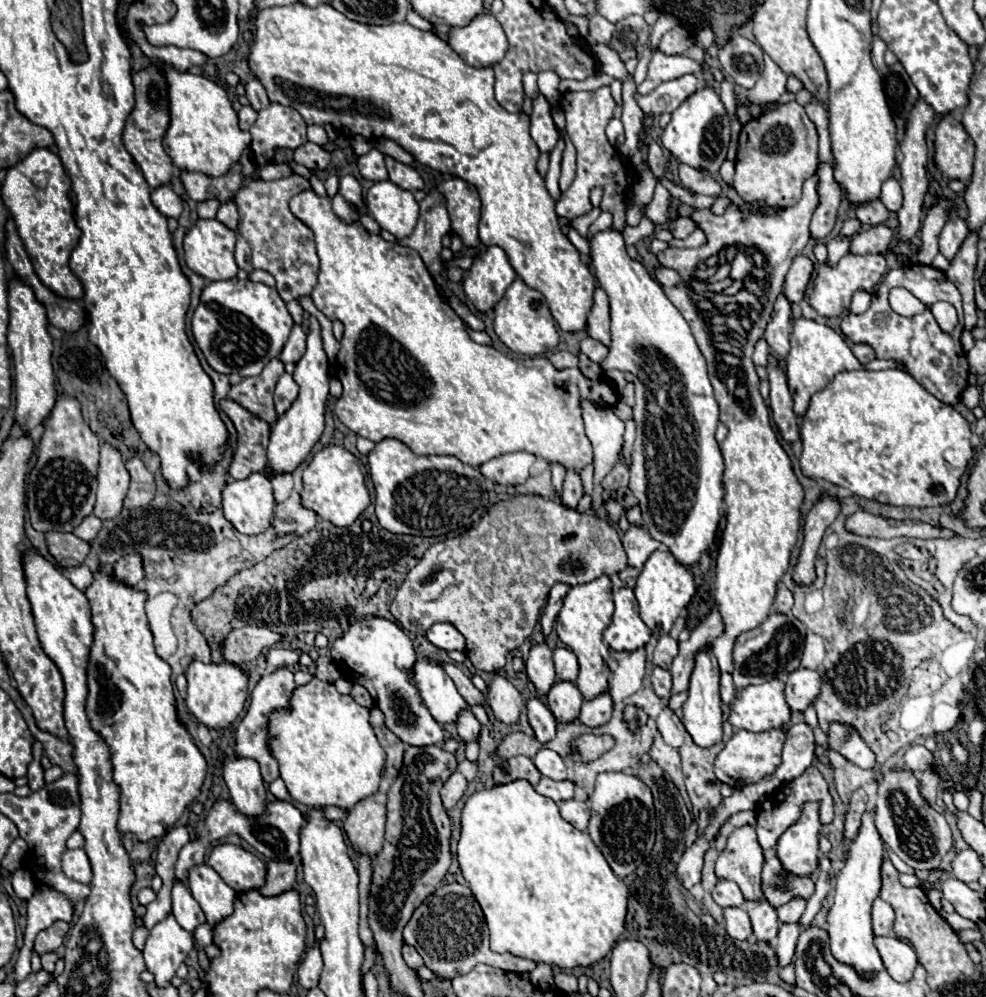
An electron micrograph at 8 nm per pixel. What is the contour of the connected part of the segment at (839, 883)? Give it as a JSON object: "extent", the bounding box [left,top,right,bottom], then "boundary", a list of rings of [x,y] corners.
{"extent":[828,813,884,979],"boundary":[[[864,813],[862,827],[854,843],[850,845],[846,867],[836,875],[834,899],[828,911],[828,937],[830,937],[830,951],[838,963],[850,965],[862,979],[872,979],[876,973],[884,969],[880,953],[874,947],[874,933],[870,923],[870,909],[872,901],[880,893],[880,865],[882,865],[882,839],[874,827],[874,813]]]}

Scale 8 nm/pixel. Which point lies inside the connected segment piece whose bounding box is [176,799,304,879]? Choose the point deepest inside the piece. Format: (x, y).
(275, 832)

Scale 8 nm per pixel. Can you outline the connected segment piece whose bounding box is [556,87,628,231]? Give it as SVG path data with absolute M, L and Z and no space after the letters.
M608 87L596 89L596 91L578 91L578 93L564 93L562 97L562 109L566 115L566 131L576 147L576 179L568 187L566 193L562 193L562 199L556 203L556 213L566 219L576 219L582 215L588 215L592 211L590 203L590 191L598 185L604 187L604 197L600 203L602 211L610 211L614 215L614 225L620 227L620 231L626 227L626 209L624 209L624 189L628 185L628 171L626 163L618 155L618 151L608 143L606 139L606 125L612 119L614 111L614 99L610 95Z

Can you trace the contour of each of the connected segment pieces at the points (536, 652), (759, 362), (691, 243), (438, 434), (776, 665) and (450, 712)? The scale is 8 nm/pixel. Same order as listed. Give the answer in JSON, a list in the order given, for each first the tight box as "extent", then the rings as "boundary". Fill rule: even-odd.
[{"extent":[526,643,556,695],"boundary":[[[546,643],[530,649],[530,657],[526,661],[526,673],[540,695],[546,695],[552,689],[552,685],[556,683],[556,673],[552,663],[552,651],[548,649]]]},{"extent":[754,339,769,367],"boundary":[[[760,339],[758,343],[756,343],[756,351],[754,351],[754,363],[756,366],[767,367],[768,365],[768,355],[769,355],[769,347],[764,339]]]},{"extent":[668,229,706,247],"boundary":[[[694,229],[686,239],[672,239],[668,245],[672,247],[702,247],[706,243],[706,233],[702,229]]]},{"extent":[290,189,618,471],"boundary":[[[312,189],[300,191],[298,195],[294,195],[290,199],[290,211],[312,229],[314,233],[314,241],[316,241],[316,251],[320,257],[320,269],[318,269],[318,283],[312,289],[310,297],[314,301],[314,305],[330,319],[330,321],[342,321],[344,325],[344,337],[340,341],[340,351],[338,351],[338,365],[344,369],[338,369],[338,379],[344,387],[342,397],[336,403],[334,413],[338,415],[338,419],[356,435],[366,437],[374,443],[386,439],[386,437],[394,437],[402,443],[406,443],[414,453],[418,455],[454,455],[458,457],[462,463],[478,467],[480,463],[486,463],[488,459],[500,457],[504,453],[514,453],[514,451],[528,451],[534,453],[542,459],[546,459],[548,463],[562,463],[566,469],[576,469],[580,471],[584,465],[590,463],[592,459],[592,445],[584,433],[584,423],[582,423],[582,411],[580,411],[580,395],[588,395],[588,399],[592,399],[592,403],[600,403],[608,407],[616,405],[618,397],[616,391],[606,383],[606,379],[600,381],[590,381],[586,379],[576,367],[574,369],[564,369],[558,371],[552,367],[552,363],[546,357],[526,357],[526,359],[510,359],[504,353],[500,353],[494,347],[488,345],[478,345],[470,339],[468,331],[464,329],[460,317],[448,307],[448,303],[440,297],[440,293],[434,289],[432,277],[428,275],[420,255],[416,255],[414,249],[410,247],[402,247],[400,243],[388,243],[384,241],[380,235],[370,233],[364,229],[364,225],[360,221],[354,223],[344,223],[342,219],[336,217],[336,213],[332,211],[332,199],[326,197],[318,197]]]},{"extent":[732,613,806,689],"boundary":[[[772,613],[756,629],[742,633],[734,643],[734,671],[732,671],[734,685],[740,689],[746,685],[764,683],[768,679],[774,679],[778,671],[784,671],[784,669],[790,671],[790,667],[798,669],[804,637],[806,637],[804,625],[796,617],[792,617],[790,621],[788,615],[780,615],[780,613]]]},{"extent":[412,659,468,723],"boundary":[[[430,659],[416,661],[412,679],[416,681],[424,705],[438,723],[456,723],[460,711],[468,709],[468,703],[456,691],[452,679],[448,679],[442,667],[434,665]]]}]

